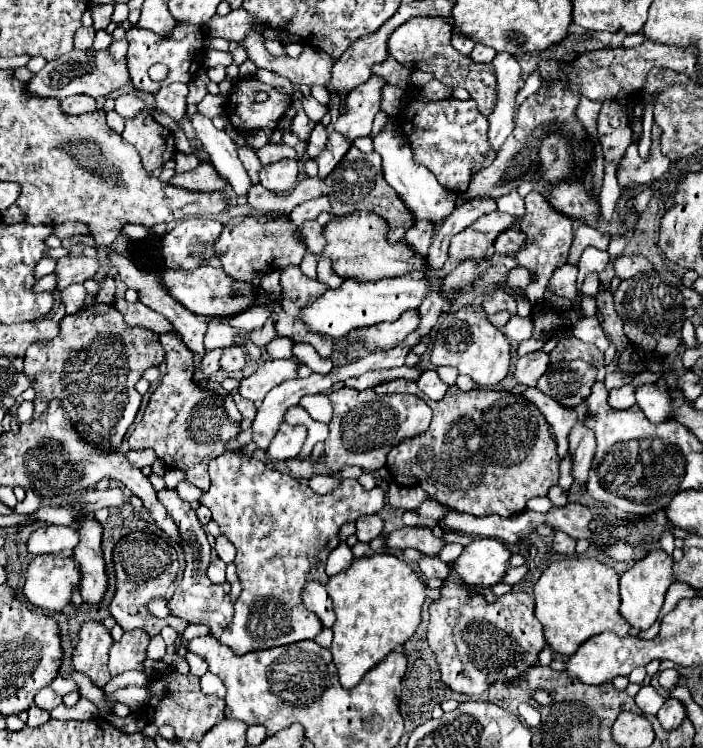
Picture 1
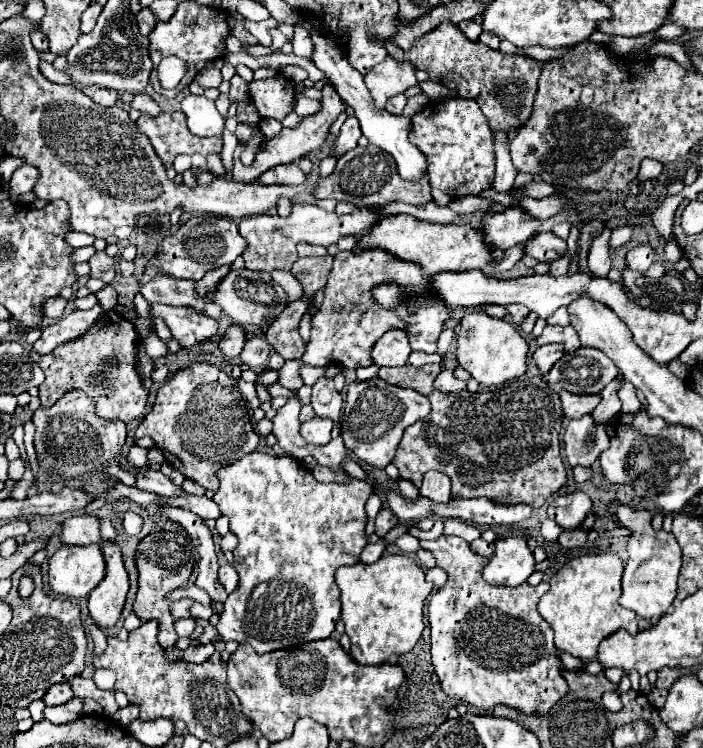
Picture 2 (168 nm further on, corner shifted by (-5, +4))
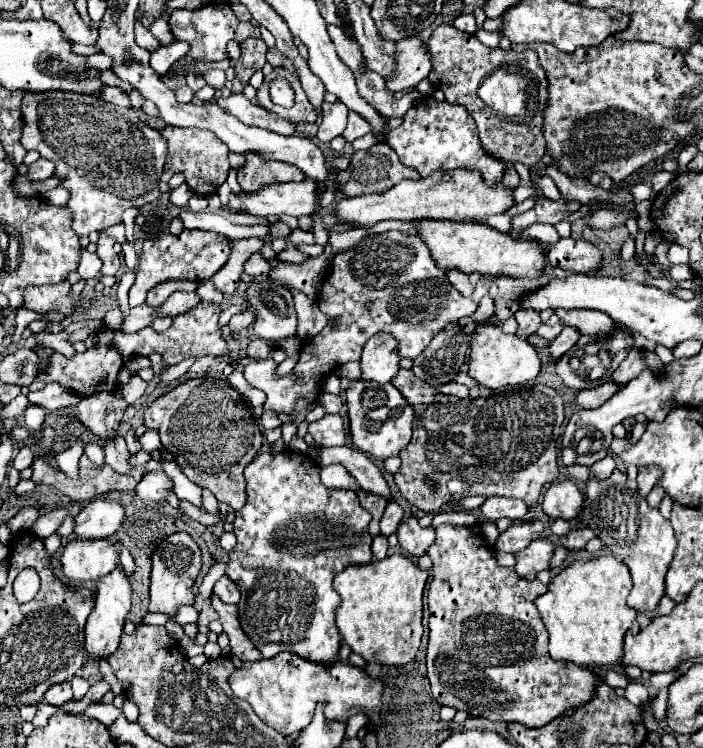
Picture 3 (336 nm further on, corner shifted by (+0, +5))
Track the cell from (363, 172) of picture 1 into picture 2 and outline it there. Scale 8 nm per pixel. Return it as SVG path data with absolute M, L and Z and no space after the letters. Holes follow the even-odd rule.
M356 147L338 159L338 167L330 177L322 177L316 189L318 199L334 199L334 201L348 201L356 205L384 205L390 201L402 201L410 205L422 205L432 201L430 193L430 179L428 175L420 177L418 181L400 179L396 161L384 153L382 149L370 147Z

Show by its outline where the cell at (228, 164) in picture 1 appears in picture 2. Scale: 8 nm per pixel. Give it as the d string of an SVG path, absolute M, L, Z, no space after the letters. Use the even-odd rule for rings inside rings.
M186 95L180 103L184 115L188 117L188 129L198 137L222 135L224 119L218 113L214 101L198 95Z

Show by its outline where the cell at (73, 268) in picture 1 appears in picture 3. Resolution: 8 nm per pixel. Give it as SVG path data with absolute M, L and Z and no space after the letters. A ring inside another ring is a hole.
M99 236L99 242L97 242L97 256L99 256L101 262L103 262L101 274L111 274L111 276L115 276L117 270L119 270L119 266L121 266L119 256L117 256L115 250L113 250L113 244L115 244L113 238Z

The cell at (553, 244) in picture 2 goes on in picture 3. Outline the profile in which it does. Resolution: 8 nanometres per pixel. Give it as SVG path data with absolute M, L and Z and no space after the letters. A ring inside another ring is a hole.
M561 238L545 248L545 260L551 266L559 266L569 272L595 272L601 266L601 252L585 242L573 238Z

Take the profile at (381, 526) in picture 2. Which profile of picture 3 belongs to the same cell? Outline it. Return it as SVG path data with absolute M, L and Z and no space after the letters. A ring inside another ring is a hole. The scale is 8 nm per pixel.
M391 502L391 504L387 504L387 508L385 508L385 514L383 514L383 518L381 518L381 534L383 536L389 536L389 534L393 534L395 532L395 528L397 528L397 524L403 520L403 510L401 510L401 506L399 504L395 504L395 502Z

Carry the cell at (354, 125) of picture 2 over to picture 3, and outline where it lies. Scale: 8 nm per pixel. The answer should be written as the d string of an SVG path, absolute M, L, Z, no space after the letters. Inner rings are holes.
M349 112L349 122L347 122L347 128L345 128L345 132L343 132L343 138L345 138L347 142L353 142L355 138L365 136L365 134L369 134L369 132L371 132L369 124L367 124L361 116L357 116L355 112Z

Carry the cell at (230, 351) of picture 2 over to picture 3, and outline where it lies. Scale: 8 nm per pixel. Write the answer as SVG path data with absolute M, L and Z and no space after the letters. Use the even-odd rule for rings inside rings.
M251 310L231 316L231 320L229 320L229 330L231 330L231 334L237 338L237 336L239 336L239 332L241 332L241 330L245 330L245 328L253 322L253 316L255 316L255 312L251 312Z

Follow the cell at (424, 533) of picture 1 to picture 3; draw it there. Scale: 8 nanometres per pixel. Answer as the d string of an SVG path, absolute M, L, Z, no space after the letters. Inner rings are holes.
M443 524L443 526L435 528L435 532L437 532L435 542L427 550L427 554L433 562L433 582L429 586L429 596L427 596L427 604L429 604L429 612L431 612L431 616L429 616L429 644L427 644L427 676L429 676L429 682L431 682L433 698L441 706L453 706L457 710L465 710L471 716L481 716L481 718L489 718L489 720L501 720L501 722L519 722L519 724L529 726L529 728L541 728L547 722L551 722L555 716L565 712L567 708L575 708L575 706L591 700L591 696L595 694L595 686L599 682L603 682L603 678L595 676L591 670L587 670L583 666L563 664L563 660L561 662L553 660L547 652L547 630L545 630L541 616L535 608L535 598L545 594L547 586L539 580L519 580L519 576L513 572L513 568L499 566L495 562L493 552L487 546L487 542L479 534L467 532L463 526Z

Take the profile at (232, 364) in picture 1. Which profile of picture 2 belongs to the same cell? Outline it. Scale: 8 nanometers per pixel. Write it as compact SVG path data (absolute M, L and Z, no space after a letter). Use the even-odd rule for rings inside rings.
M250 337L240 355L244 367L250 367L250 369L262 369L268 357L270 357L270 345L266 339L260 339L260 337Z

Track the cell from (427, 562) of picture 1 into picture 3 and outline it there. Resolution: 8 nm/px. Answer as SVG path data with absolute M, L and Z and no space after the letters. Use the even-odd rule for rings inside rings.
M411 516L407 520L403 520L397 528L397 538L399 538L399 544L411 554L411 556L423 556L429 548L429 544L433 542L435 538L435 530L429 526L429 528L421 528L417 518Z

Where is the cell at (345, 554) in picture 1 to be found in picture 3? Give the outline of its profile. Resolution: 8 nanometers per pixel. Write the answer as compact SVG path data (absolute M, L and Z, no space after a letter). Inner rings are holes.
M383 534L373 538L371 552L373 552L373 558L375 558L375 560L379 560L379 558L385 558L385 556L387 556L387 538L385 538Z

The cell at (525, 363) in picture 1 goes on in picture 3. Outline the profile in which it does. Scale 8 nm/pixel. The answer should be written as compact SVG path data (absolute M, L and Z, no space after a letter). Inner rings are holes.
M563 326L563 330L561 330L561 334L547 346L547 350L549 350L549 354L551 354L551 358L553 360L557 360L557 358L561 358L567 350L571 350L573 348L573 344L579 340L579 332L577 332L577 328L569 328L569 326Z

